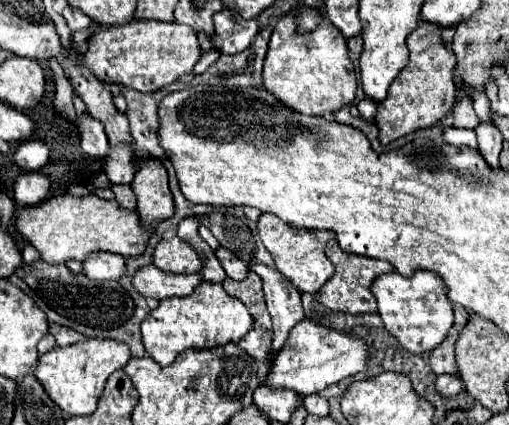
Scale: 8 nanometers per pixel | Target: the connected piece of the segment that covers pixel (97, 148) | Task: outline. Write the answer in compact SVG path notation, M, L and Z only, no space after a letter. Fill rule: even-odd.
M83 115L79 119L79 131L81 131L81 149L91 157L105 159L109 153L109 143L103 125L91 115Z

